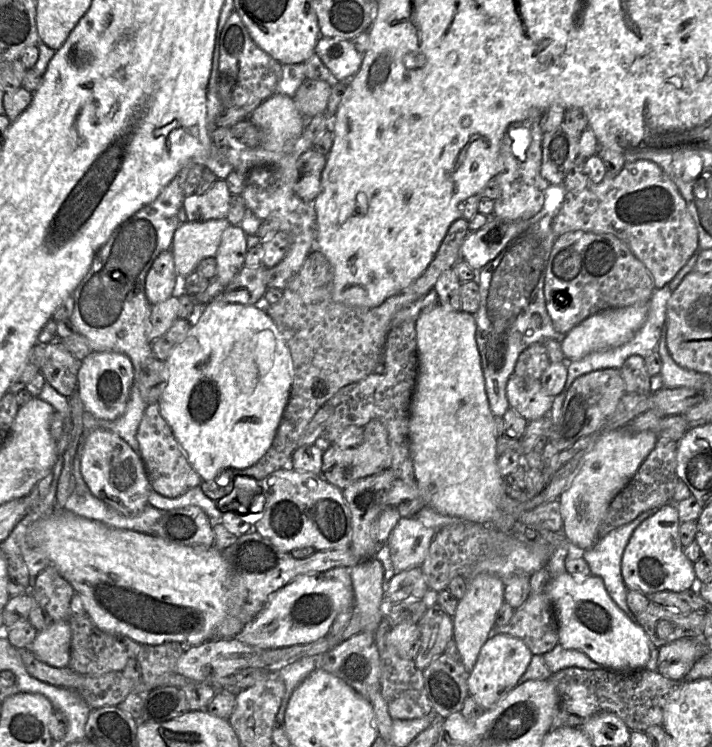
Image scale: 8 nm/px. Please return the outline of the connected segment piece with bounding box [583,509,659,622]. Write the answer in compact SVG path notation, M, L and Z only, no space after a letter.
M650 509L640 514L634 521L608 533L590 549L583 558L589 565L591 575L603 579L605 588L615 604L633 621L636 617L631 613L627 599L627 587L624 584L621 562L624 550L638 526L653 516L659 509Z

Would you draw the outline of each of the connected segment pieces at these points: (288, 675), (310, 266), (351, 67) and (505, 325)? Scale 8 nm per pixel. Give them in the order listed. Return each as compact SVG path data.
M308 656L289 663L278 670L278 677L285 684L285 694L276 714L277 721L284 721L288 701L297 686L316 669L316 657Z
M463 218L452 223L443 239L435 257L424 271L407 288L396 295L387 298L381 305L373 308L358 308L336 302L331 296L332 270L328 259L318 249L314 249L304 261L300 270L282 290L283 296L273 305L264 305L267 315L273 320L287 344L293 365L293 382L289 400L285 407L280 425L268 451L252 466L245 469L225 469L212 481L201 481L199 487L203 494L216 502L233 490L236 476L252 477L260 481L272 472L290 464L293 451L298 447L298 441L316 412L340 389L357 382L374 373L382 364L386 337L391 328L395 314L405 306L419 300L434 289L439 276L451 269L461 259L460 249L469 234L469 222Z
M320 37L315 46L315 54L329 69L332 82L348 82L360 68L362 54L355 50L349 40Z
M563 184L549 185L542 210L532 217L532 225L523 233L511 240L500 254L487 263L473 281L477 281L480 291L480 305L475 314L476 342L481 356L481 363L485 379L485 389L492 413L503 417L510 408L506 394L507 383L514 373L519 355L534 343L543 343L547 339L554 339L561 343L565 335L557 332L547 313L544 297L544 283L550 253L556 241L552 223L558 214L567 194Z

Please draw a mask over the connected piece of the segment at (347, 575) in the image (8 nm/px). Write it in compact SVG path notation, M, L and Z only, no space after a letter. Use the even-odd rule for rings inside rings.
M337 567L321 573L306 573L273 592L259 613L234 638L258 648L312 643L326 637L337 615L352 608L351 568Z

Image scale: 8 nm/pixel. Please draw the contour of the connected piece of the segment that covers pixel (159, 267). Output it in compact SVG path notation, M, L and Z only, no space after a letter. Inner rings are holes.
M171 250L164 251L154 260L145 279L145 296L151 306L165 301L173 294L176 272Z

